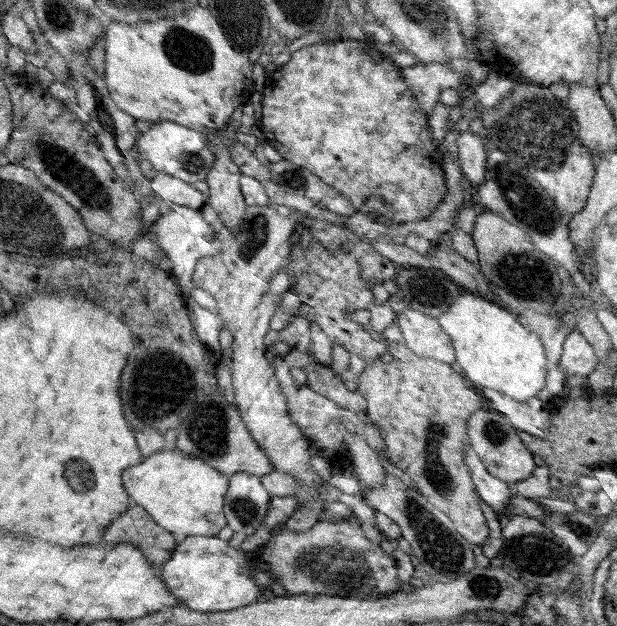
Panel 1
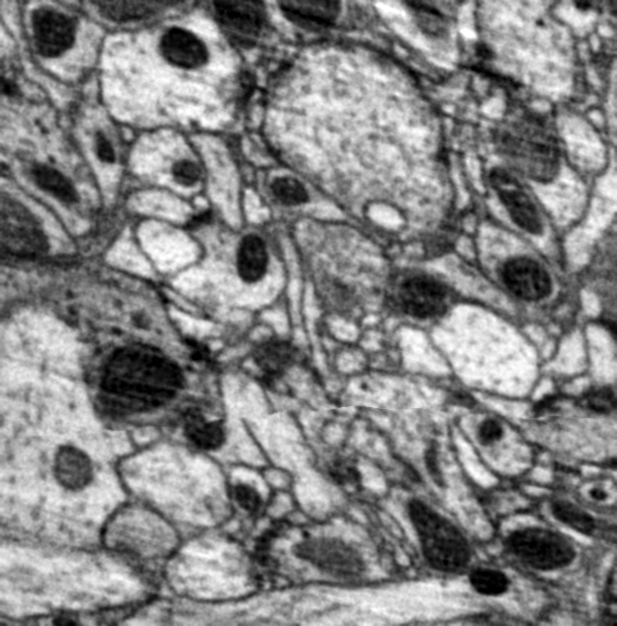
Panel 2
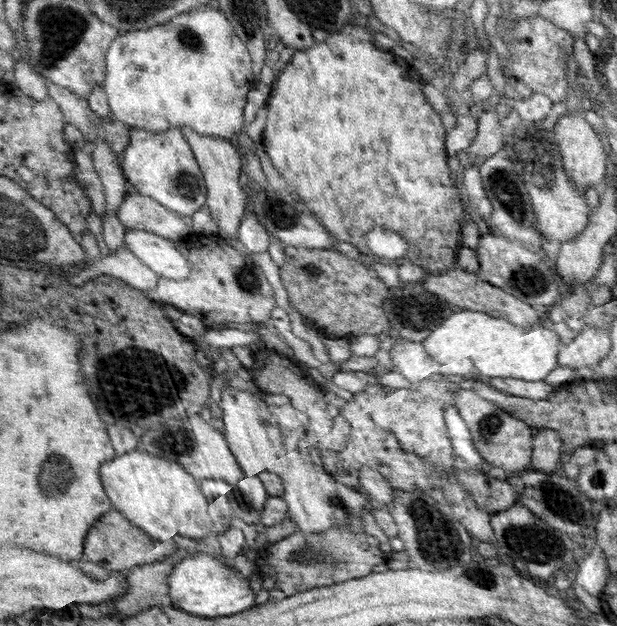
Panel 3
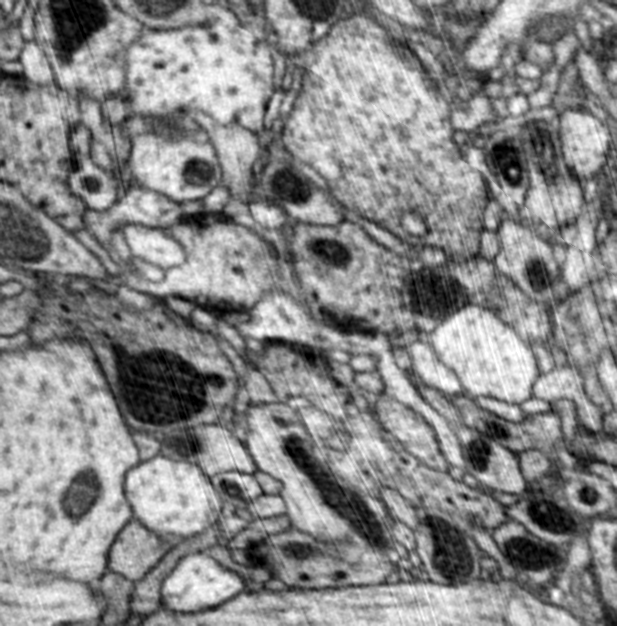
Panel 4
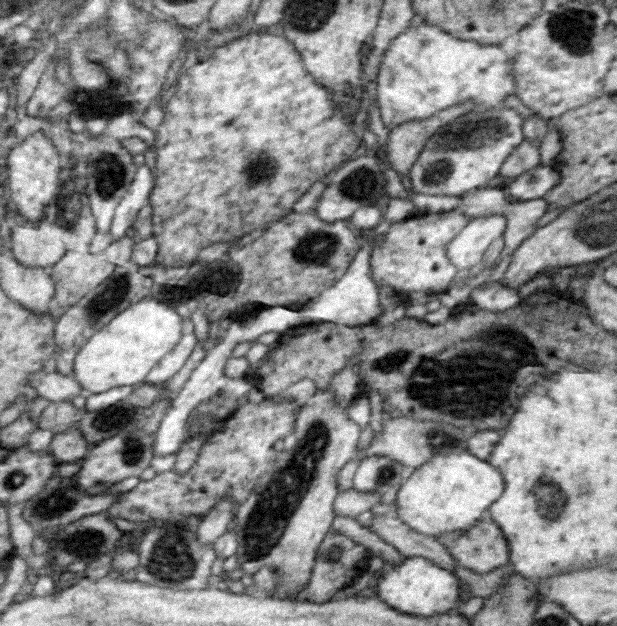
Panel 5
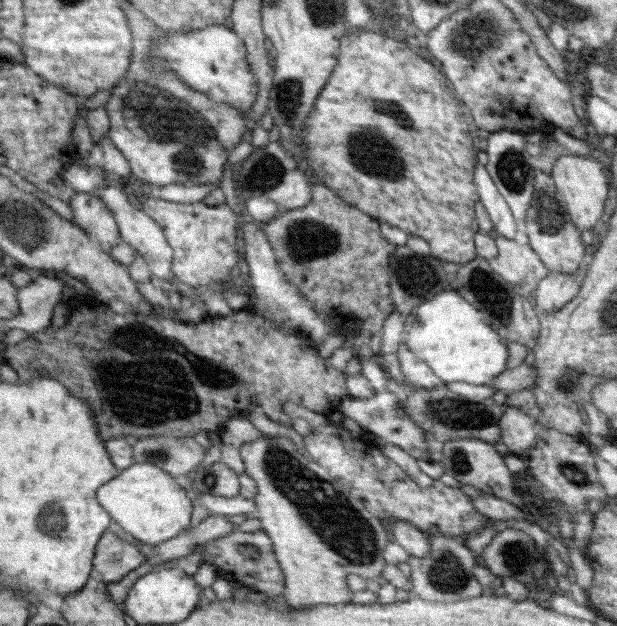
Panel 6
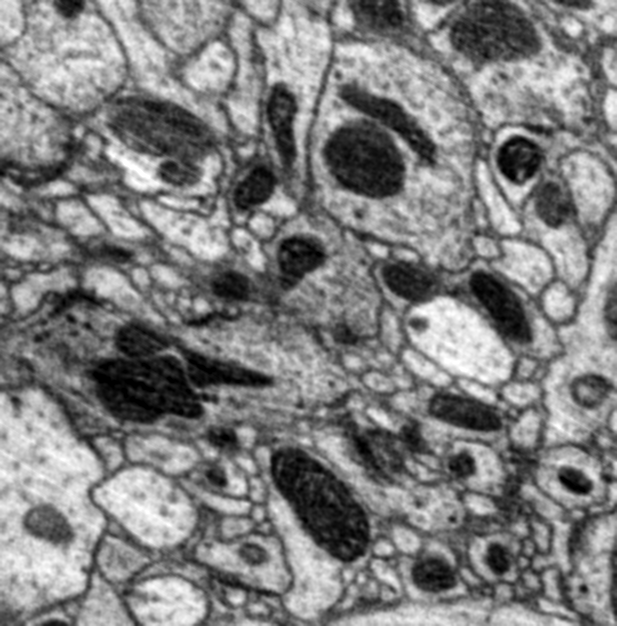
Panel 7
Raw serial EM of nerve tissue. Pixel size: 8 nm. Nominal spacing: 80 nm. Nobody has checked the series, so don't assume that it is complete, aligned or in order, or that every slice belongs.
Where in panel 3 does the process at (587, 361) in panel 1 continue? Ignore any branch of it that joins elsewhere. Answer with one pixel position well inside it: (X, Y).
(592, 345)

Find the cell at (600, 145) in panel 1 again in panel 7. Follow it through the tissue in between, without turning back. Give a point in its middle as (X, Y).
(593, 190)

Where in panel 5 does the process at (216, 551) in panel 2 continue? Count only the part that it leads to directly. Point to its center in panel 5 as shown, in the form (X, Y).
(415, 588)

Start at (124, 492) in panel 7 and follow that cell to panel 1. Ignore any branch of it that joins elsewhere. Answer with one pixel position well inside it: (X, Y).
(182, 496)

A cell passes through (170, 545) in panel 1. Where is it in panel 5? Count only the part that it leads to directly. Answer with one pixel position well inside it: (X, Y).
(482, 549)

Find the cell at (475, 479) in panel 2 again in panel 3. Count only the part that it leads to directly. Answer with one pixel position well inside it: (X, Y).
(459, 431)

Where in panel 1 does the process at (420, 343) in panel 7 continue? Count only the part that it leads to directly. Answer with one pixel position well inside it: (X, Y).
(493, 349)

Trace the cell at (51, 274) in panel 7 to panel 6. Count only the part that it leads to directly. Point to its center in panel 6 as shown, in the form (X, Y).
(39, 303)

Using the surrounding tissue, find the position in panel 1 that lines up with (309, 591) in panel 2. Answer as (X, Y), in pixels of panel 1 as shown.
(301, 602)

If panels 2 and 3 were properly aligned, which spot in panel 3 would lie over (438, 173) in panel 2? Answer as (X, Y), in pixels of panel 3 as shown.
(437, 189)

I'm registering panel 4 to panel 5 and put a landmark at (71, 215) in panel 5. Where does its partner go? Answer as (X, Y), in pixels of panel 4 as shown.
(544, 186)

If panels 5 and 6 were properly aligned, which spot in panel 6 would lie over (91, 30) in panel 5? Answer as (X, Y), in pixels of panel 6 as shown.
(514, 38)

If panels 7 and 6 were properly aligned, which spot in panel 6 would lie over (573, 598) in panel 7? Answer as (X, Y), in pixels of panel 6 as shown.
(586, 602)

